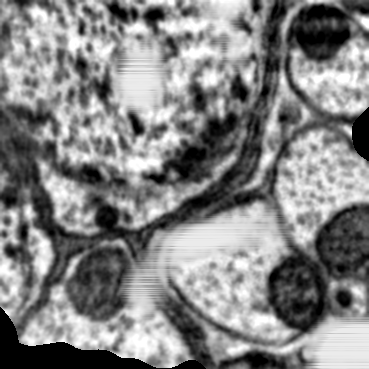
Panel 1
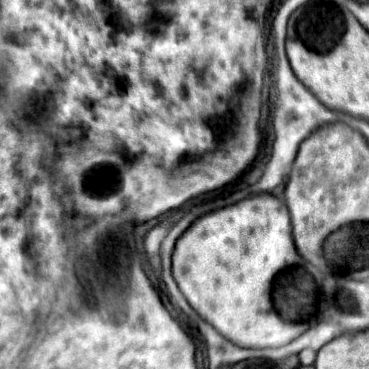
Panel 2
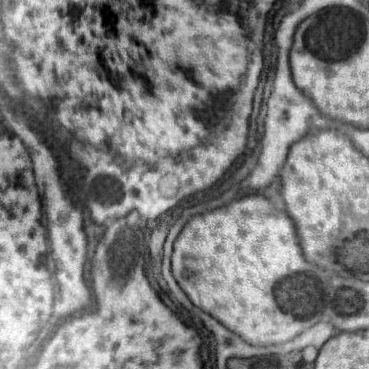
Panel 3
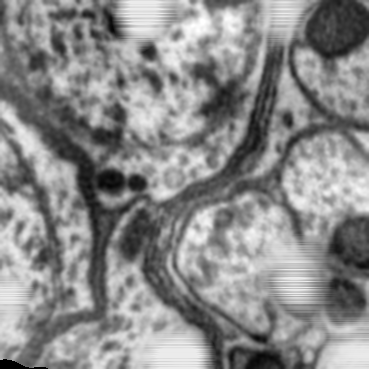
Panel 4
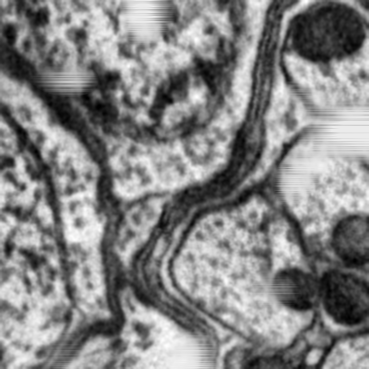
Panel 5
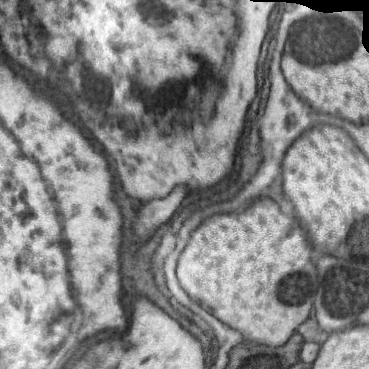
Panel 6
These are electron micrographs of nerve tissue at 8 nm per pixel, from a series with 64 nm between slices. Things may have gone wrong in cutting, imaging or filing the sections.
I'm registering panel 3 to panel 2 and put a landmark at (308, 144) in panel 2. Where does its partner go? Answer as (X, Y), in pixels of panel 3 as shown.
(299, 147)

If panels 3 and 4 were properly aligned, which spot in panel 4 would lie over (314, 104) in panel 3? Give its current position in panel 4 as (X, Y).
(315, 101)

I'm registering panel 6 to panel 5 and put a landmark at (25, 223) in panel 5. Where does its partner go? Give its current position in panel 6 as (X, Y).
(24, 226)

